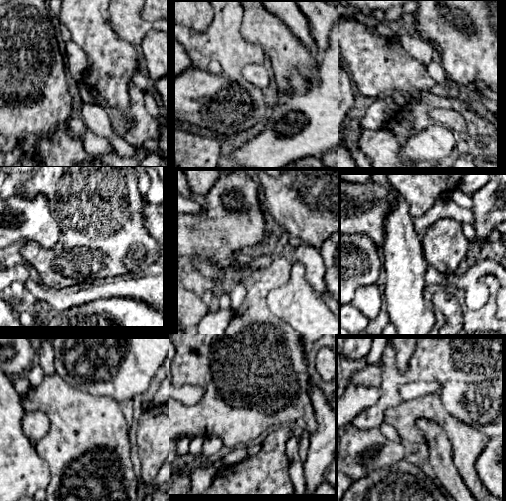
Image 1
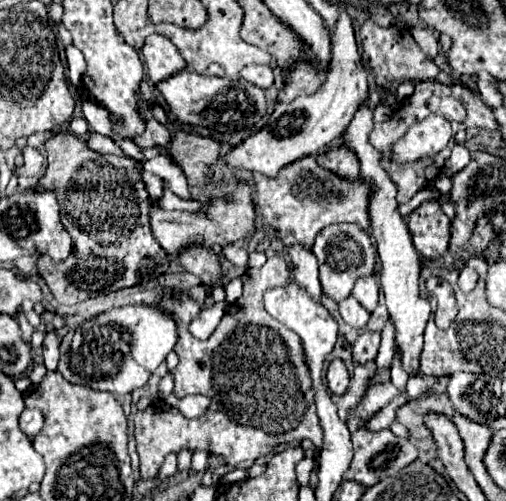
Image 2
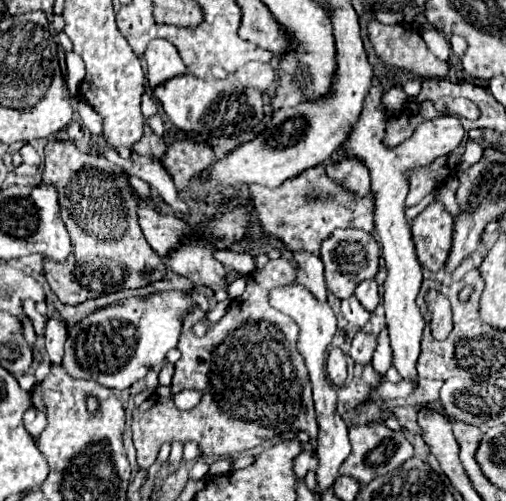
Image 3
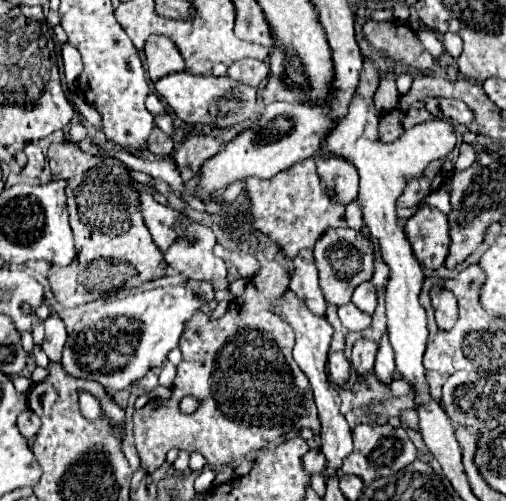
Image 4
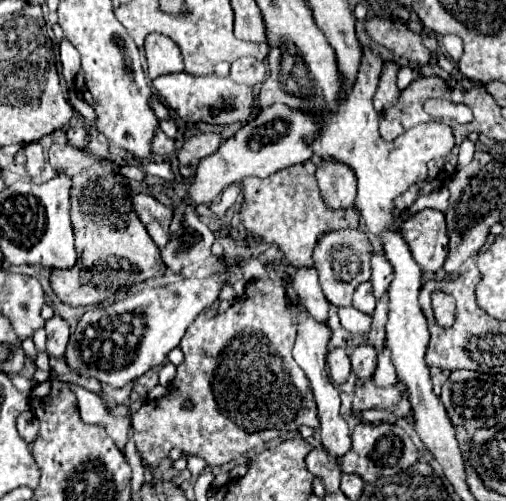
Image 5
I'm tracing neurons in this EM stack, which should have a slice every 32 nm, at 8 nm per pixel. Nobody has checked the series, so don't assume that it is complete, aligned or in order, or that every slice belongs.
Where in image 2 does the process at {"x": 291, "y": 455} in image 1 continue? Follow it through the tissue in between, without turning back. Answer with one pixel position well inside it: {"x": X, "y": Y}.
{"x": 303, "y": 469}

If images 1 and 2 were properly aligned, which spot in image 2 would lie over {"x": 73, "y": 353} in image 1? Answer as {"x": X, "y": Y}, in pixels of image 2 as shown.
{"x": 76, "y": 355}

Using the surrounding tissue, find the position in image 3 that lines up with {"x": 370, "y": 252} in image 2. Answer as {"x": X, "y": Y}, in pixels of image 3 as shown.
{"x": 375, "y": 255}

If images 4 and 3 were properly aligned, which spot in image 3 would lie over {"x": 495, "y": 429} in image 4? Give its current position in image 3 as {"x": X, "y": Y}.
{"x": 492, "y": 427}

